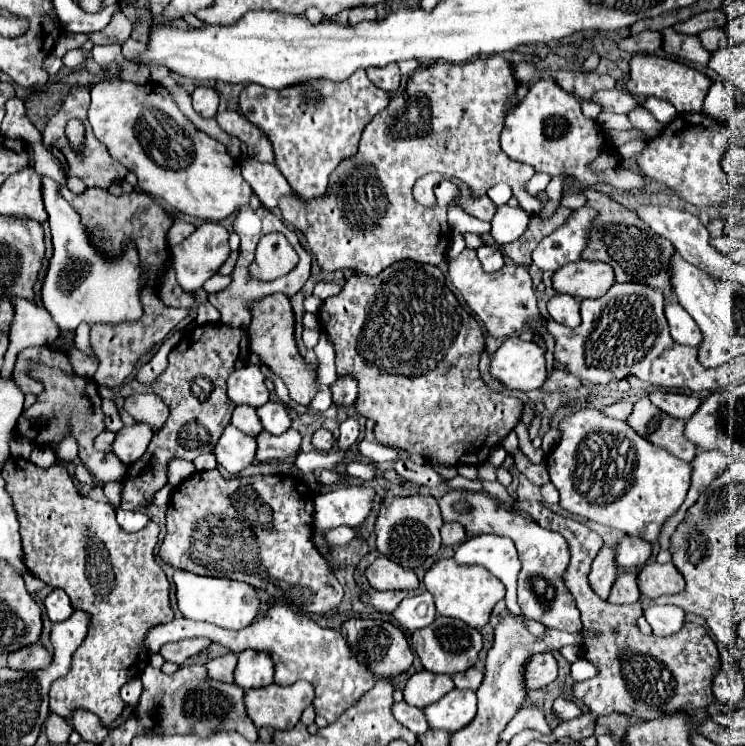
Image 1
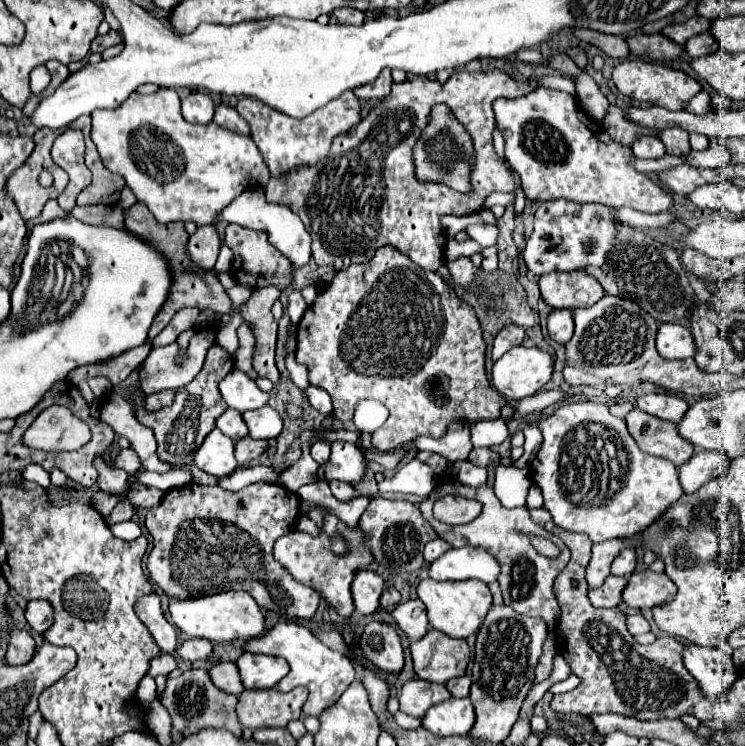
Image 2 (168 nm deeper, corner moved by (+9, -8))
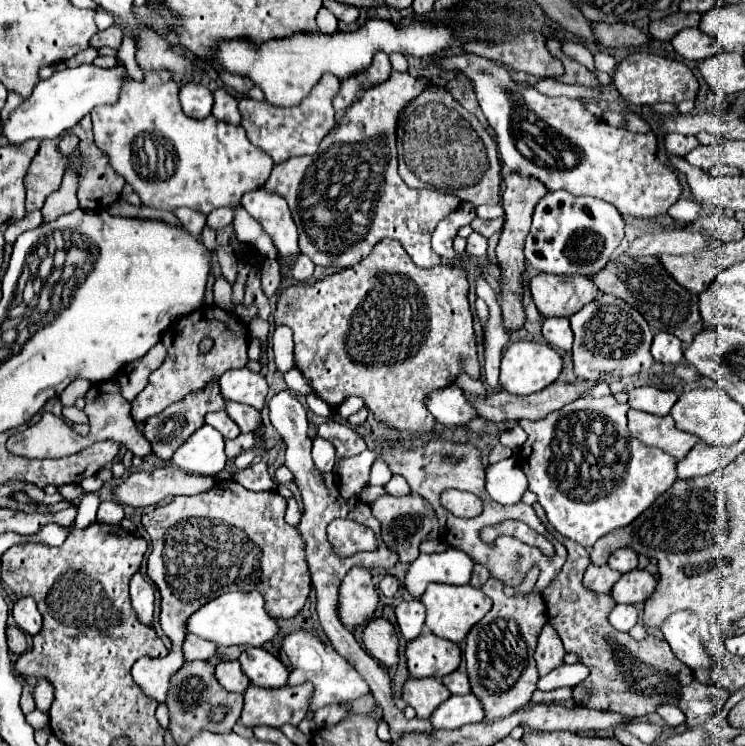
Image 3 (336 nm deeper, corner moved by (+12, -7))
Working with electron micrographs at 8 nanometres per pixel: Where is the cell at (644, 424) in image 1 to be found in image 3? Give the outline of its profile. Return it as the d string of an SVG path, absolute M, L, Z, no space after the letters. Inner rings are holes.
M640 410L628 412L628 428L642 442L664 452L672 454L676 460L682 460L698 442L696 436L678 430L672 416L654 416Z

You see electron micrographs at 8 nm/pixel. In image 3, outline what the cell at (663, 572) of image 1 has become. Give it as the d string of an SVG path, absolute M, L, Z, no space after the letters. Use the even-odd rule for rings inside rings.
M632 570L620 576L620 580L616 582L616 586L612 588L610 596L616 602L624 602L624 604L638 604L638 602L646 602L650 598L650 594L656 588L656 578L648 572L648 570Z

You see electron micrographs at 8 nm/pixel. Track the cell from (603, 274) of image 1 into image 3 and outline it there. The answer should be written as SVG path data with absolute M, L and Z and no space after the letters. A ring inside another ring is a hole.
M538 274L530 278L530 292L542 318L572 316L594 300L598 288L586 276Z

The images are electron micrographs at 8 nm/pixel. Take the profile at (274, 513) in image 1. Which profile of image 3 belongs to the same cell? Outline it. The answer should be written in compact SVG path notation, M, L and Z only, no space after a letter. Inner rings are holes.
M218 480L210 490L206 490L206 492L200 492L200 494L194 494L194 496L176 496L170 504L166 504L166 506L156 506L154 510L150 510L150 512L146 512L144 516L142 516L142 526L146 528L146 532L150 534L150 540L152 540L152 552L150 552L150 556L148 556L148 576L150 576L150 580L158 586L158 590L160 590L160 594L162 594L162 612L160 612L160 626L162 626L162 630L164 630L164 634L170 638L170 642L172 642L172 648L170 648L170 652L164 656L164 658L150 658L148 656L142 657L132 666L132 678L134 678L134 682L142 688L142 692L148 696L148 698L154 698L156 702L166 702L166 694L168 694L168 688L170 688L170 678L182 668L182 664L186 662L184 660L184 654L182 654L182 642L184 642L184 638L186 638L186 620L198 610L198 608L202 608L204 604L208 604L210 600L214 600L216 596L220 596L220 594L224 594L224 592L230 592L230 590L246 590L246 592L250 592L250 590L258 590L264 598L266 598L266 608L268 608L268 612L272 614L272 616L276 616L276 618L294 618L300 610L302 610L302 606L304 606L304 602L306 602L306 598L308 598L308 594L310 594L310 570L308 570L308 564L306 564L306 558L304 558L304 540L302 540L302 536L300 536L300 532L296 532L296 528L294 526L288 526L286 524L286 520L284 520L284 512L286 512L286 500L278 494L278 492L252 492L252 490L246 490L244 486L240 486L236 480Z

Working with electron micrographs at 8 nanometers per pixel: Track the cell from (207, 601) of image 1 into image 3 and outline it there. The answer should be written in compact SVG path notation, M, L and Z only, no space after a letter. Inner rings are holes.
M258 590L252 592L228 592L220 598L204 604L198 612L194 612L188 620L188 632L216 642L218 646L262 646L270 642L278 634L278 622L264 610L264 596Z

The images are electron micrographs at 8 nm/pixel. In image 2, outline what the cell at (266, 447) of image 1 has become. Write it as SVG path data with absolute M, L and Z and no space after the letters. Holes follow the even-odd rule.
M245 437L235 443L235 459L239 461L239 465L245 465L245 463L261 457L267 451L267 447L269 447L267 441L255 441L251 437Z

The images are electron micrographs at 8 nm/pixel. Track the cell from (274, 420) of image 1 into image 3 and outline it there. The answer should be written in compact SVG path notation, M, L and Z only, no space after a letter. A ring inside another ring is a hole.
M226 402L226 412L238 424L238 428L242 432L254 432L258 428L258 424L262 422L260 412L256 412L254 408L248 408L240 402Z

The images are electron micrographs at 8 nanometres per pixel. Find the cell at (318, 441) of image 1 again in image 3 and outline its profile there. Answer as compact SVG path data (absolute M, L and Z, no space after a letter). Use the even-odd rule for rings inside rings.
M316 436L314 446L312 446L312 460L320 472L332 472L332 468L336 464L336 450L334 450L332 442Z

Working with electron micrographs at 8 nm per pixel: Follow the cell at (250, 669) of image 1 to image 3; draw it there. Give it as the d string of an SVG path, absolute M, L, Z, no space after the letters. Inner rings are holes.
M246 648L240 654L240 664L254 686L280 688L288 682L288 668L264 648Z

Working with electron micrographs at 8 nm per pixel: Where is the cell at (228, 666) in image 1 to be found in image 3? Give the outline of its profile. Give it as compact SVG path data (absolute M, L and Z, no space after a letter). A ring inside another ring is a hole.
M230 660L230 662L220 662L216 666L216 678L218 682L232 692L244 692L250 686L248 676L242 672L240 662L238 660Z

